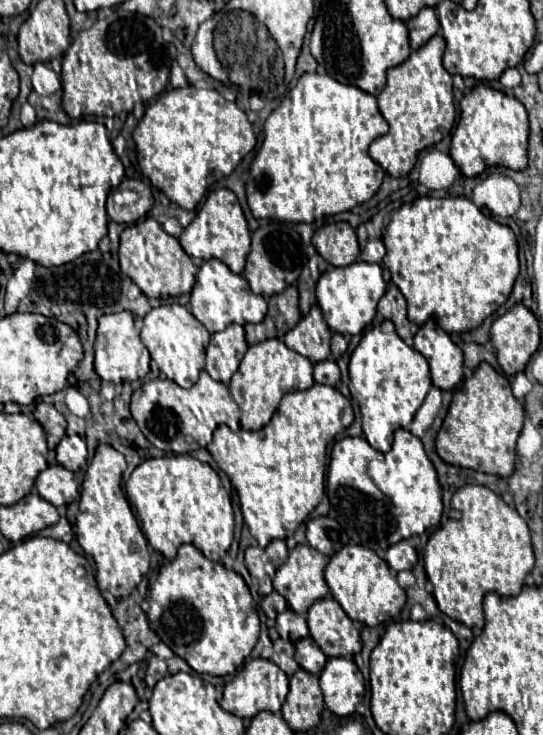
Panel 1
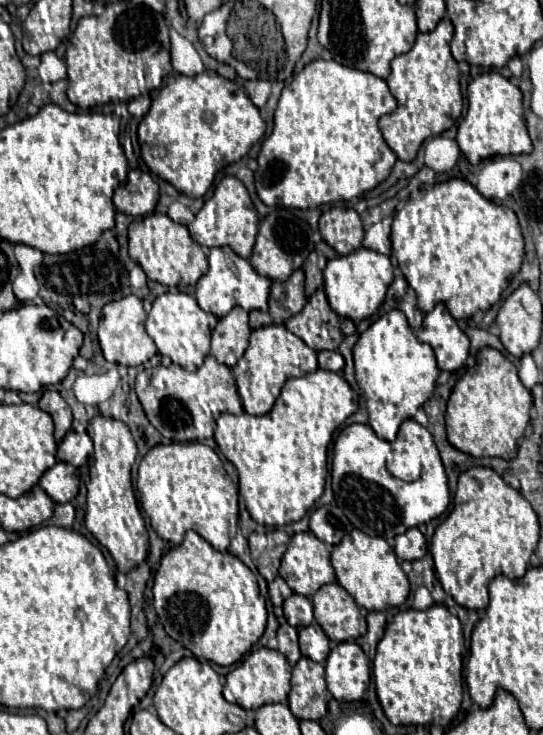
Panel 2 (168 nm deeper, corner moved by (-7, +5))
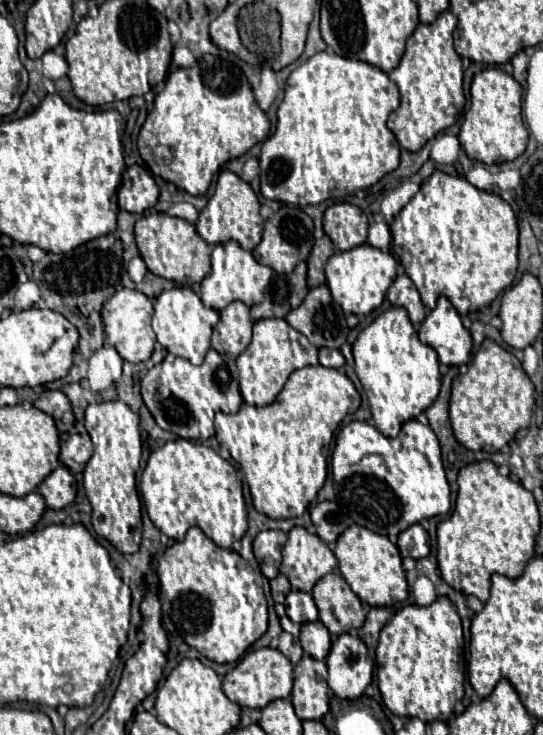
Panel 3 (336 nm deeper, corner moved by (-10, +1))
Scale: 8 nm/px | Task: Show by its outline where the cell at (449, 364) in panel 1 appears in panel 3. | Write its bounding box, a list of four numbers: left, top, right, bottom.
[419,296,471,366]

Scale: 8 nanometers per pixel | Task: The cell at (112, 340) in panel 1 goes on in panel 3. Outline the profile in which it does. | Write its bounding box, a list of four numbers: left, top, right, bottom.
[101,288,155,364]

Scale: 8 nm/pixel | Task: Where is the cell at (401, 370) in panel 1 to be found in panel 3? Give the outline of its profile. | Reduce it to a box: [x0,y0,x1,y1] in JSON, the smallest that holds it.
[353,308,441,438]

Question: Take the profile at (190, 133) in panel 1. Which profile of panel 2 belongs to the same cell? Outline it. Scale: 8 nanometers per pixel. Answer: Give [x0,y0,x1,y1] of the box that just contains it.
[138,70,266,198]

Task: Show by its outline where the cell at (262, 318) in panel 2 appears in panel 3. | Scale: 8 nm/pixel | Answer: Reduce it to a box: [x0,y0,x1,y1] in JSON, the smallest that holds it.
[251,262,307,318]

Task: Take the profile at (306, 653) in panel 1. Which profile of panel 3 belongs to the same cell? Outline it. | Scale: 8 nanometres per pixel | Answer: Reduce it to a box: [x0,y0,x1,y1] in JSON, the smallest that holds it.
[301,622,331,660]

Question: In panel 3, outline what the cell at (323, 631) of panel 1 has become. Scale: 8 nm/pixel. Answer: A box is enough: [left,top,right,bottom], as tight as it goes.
[313,572,365,636]

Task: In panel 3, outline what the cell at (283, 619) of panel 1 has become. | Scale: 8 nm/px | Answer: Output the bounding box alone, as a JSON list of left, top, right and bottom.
[285,590,317,624]

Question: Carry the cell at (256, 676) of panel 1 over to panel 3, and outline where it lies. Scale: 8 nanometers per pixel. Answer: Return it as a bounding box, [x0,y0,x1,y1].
[223,648,293,708]

